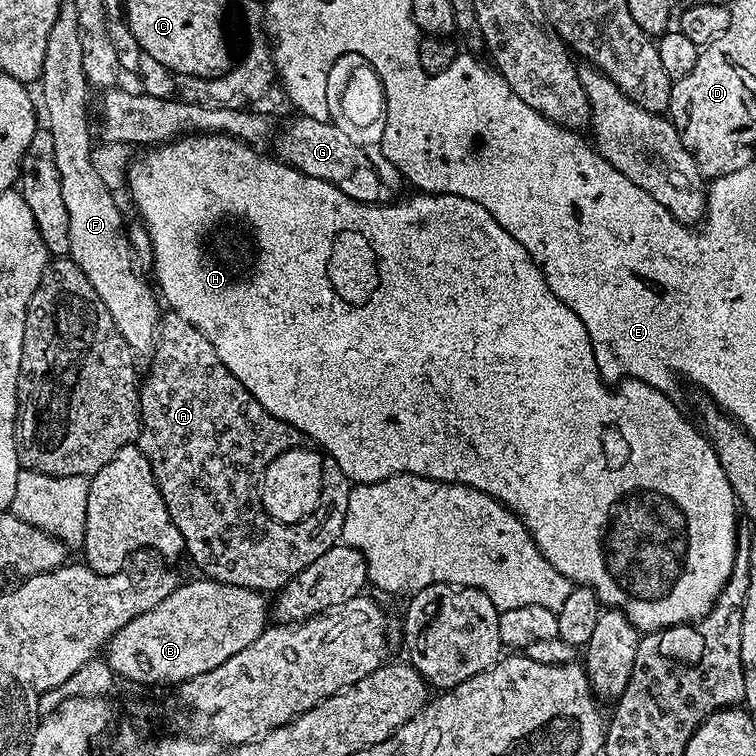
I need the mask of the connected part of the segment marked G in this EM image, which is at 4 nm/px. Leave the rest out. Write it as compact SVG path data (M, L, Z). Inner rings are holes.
M305 116L295 118L283 130L278 142L279 155L285 163L311 177L330 182L363 204L386 204L397 195L395 192L402 185L401 172L385 156L372 156L372 152L352 152L352 148L348 148L348 126L343 118L327 121Z

